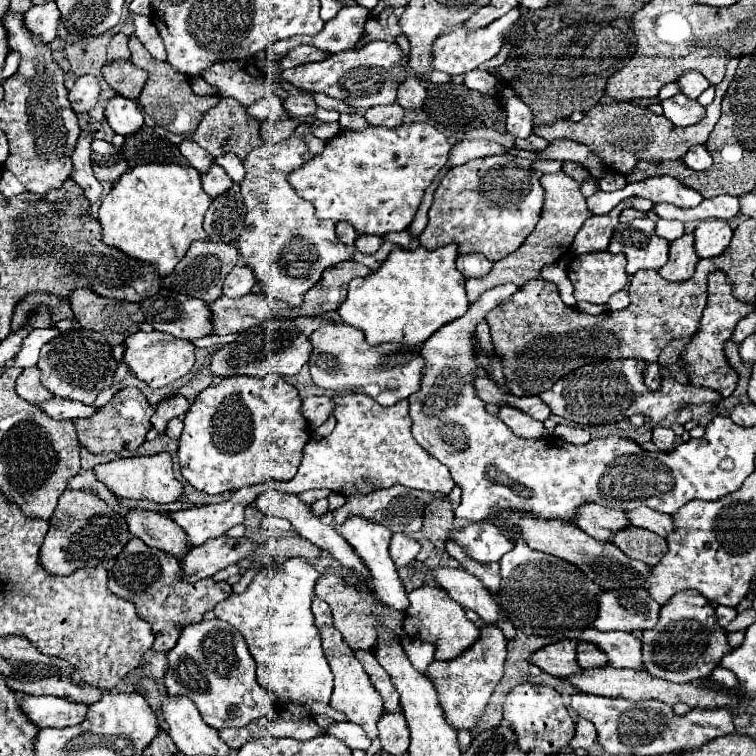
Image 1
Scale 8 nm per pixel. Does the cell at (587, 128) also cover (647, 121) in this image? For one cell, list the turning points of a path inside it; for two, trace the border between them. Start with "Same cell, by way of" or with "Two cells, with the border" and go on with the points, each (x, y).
Same cell, by way of (617, 133)

